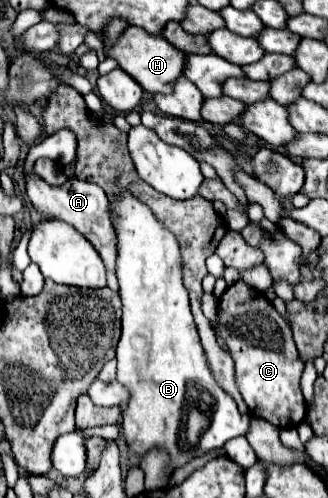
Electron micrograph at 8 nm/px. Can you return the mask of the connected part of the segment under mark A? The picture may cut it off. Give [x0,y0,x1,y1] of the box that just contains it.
[26,172,116,268]

